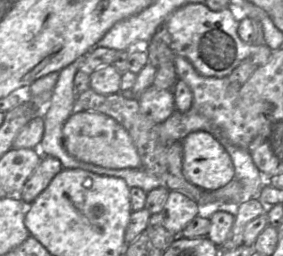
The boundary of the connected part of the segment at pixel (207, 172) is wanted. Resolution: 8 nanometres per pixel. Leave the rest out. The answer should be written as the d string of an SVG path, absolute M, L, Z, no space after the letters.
M206 131L192 132L183 140L183 173L188 181L205 191L222 188L235 177L230 155Z

